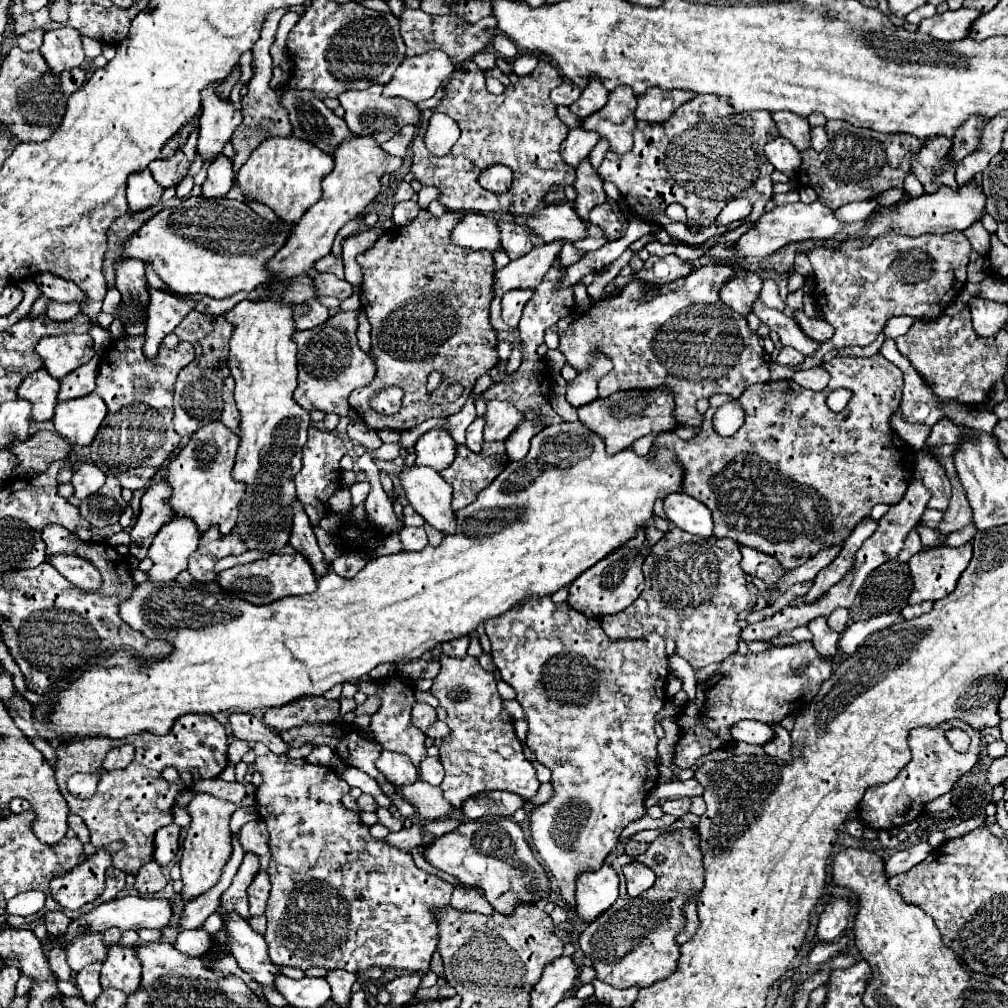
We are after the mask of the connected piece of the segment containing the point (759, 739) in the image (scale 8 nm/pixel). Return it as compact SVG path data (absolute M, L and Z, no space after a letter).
M738 721L730 731L734 741L744 741L752 745L766 745L774 739L774 729L760 721Z

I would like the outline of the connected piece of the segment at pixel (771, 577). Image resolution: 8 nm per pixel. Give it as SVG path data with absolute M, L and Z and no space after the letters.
M742 547L740 551L742 551L740 567L742 567L748 575L762 579L770 589L776 587L776 581L786 573L786 571L782 569L782 565L778 563L778 559L774 559L772 555L752 551L750 547Z

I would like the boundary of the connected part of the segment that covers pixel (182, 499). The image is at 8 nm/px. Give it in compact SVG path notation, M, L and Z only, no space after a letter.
M220 421L200 427L188 441L188 445L174 457L162 479L172 487L168 505L174 517L186 517L196 523L198 533L206 533L212 525L218 525L220 535L228 535L238 517L238 503L242 499L242 483L234 483L230 477L234 467L234 455L238 449L238 435L234 435Z

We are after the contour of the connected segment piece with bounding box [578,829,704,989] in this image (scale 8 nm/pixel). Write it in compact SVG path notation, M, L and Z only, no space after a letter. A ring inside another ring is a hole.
M680 829L660 835L650 843L648 851L638 857L618 855L612 861L612 867L620 877L620 897L606 915L600 915L582 931L578 941L584 955L592 959L596 979L616 989L628 989L632 985L644 989L676 971L680 947L674 937L682 931L686 921L682 915L682 903L686 903L686 895L698 895L704 879L702 851L698 843L700 839L696 829ZM656 855L664 855L664 863L656 865ZM632 861L641 862L656 873L656 883L636 899L626 893L622 875L622 865Z

